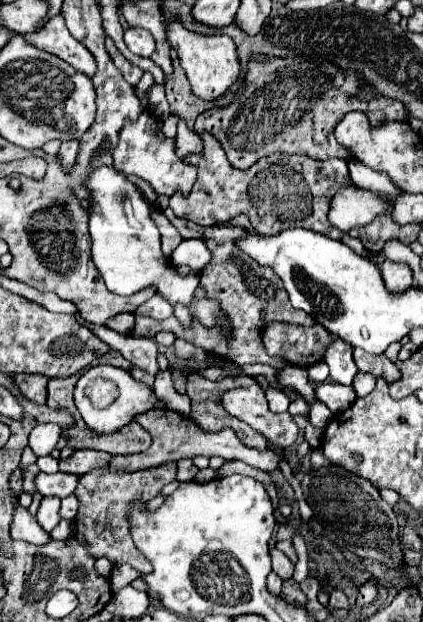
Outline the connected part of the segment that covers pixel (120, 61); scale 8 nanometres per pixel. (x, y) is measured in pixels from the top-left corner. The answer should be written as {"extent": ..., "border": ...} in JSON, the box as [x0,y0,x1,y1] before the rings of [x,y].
{"extent":[105,38,143,86],"border":[[[107,38],[105,40],[105,48],[107,48],[107,52],[109,52],[109,56],[113,58],[113,64],[115,64],[115,68],[119,68],[121,72],[123,72],[123,78],[131,84],[131,86],[135,86],[137,82],[139,82],[139,78],[143,76],[143,70],[139,70],[137,66],[133,66],[131,62],[127,62],[121,54],[119,54],[119,50],[115,48],[115,44]]]}

